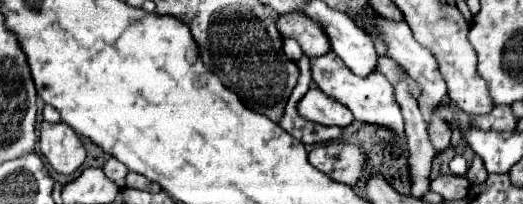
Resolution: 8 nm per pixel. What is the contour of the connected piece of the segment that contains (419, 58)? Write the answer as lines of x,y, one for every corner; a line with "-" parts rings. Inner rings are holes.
378,18
376,20
376,28
378,32
384,36
386,44
388,44
388,56
392,60
396,60
420,86
422,86
422,98
420,98
420,110
422,114
430,116
430,110
432,110
432,104
440,104
442,98
448,94
448,88
446,88
446,82
438,70
438,62
436,58
432,56
432,52
424,46
420,46
414,36
412,36
412,30
406,22
390,22
390,20
384,20
384,18

